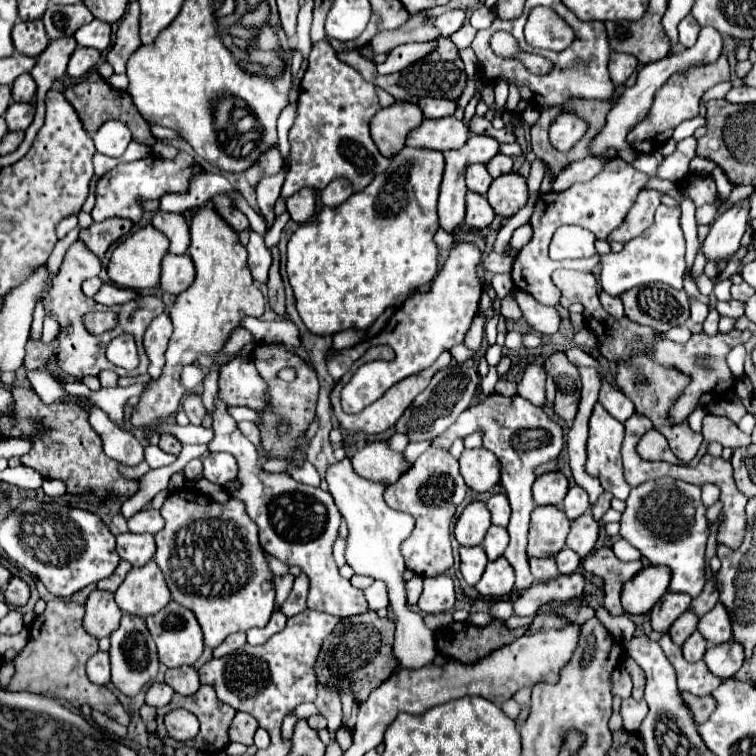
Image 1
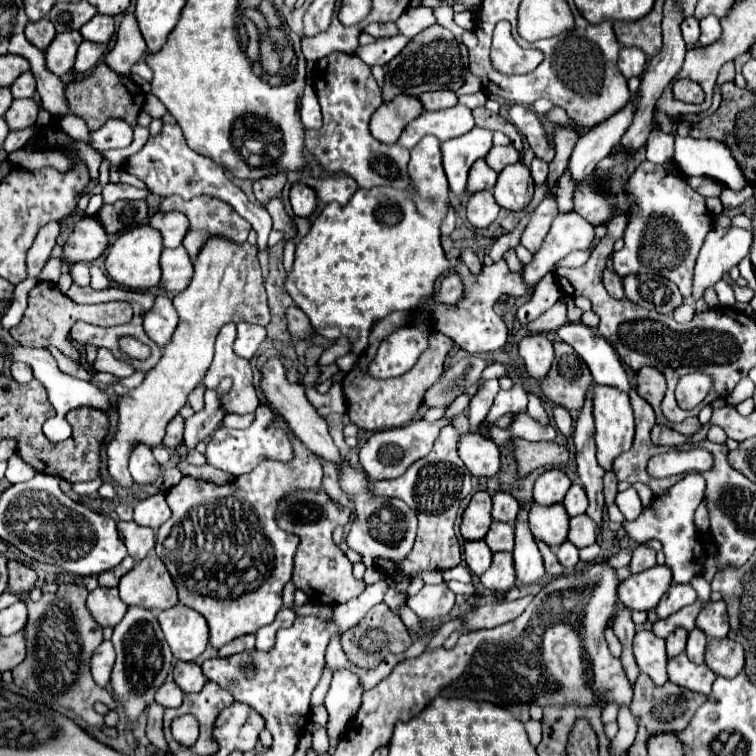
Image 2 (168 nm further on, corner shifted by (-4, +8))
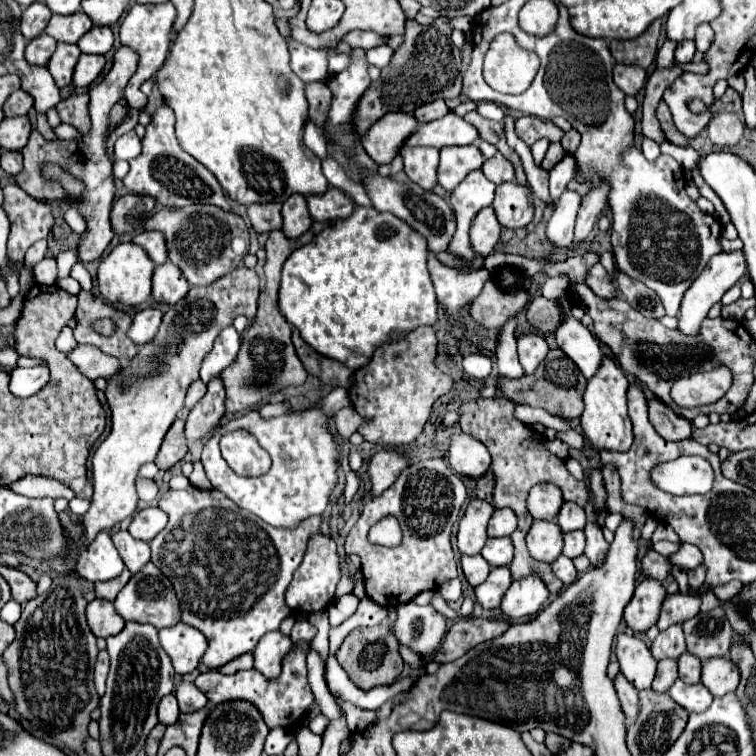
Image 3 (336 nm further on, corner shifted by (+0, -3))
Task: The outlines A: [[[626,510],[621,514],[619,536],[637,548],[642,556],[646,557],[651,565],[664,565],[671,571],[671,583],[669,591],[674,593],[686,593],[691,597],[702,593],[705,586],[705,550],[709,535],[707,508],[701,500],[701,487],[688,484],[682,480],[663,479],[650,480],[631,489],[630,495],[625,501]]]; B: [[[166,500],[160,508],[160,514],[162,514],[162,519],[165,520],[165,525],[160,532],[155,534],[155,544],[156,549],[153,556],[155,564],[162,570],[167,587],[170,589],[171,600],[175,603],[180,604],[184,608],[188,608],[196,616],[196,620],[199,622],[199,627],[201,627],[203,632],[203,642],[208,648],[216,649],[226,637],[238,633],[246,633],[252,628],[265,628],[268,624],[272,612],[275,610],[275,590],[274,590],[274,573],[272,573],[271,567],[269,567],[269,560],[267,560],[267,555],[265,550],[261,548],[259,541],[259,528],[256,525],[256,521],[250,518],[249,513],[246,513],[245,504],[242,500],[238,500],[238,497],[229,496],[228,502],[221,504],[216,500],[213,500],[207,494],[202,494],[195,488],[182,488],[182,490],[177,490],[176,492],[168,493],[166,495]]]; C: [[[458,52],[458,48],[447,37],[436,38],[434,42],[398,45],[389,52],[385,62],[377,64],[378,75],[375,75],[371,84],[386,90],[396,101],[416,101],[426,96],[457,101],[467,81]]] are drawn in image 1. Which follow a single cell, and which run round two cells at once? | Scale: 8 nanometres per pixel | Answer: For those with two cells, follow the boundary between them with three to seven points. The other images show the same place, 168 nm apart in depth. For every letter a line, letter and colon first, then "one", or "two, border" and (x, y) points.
A: one
B: one
C: two, border (434, 42), (432, 49), (406, 67), (404, 66), (392, 73), (378, 75)

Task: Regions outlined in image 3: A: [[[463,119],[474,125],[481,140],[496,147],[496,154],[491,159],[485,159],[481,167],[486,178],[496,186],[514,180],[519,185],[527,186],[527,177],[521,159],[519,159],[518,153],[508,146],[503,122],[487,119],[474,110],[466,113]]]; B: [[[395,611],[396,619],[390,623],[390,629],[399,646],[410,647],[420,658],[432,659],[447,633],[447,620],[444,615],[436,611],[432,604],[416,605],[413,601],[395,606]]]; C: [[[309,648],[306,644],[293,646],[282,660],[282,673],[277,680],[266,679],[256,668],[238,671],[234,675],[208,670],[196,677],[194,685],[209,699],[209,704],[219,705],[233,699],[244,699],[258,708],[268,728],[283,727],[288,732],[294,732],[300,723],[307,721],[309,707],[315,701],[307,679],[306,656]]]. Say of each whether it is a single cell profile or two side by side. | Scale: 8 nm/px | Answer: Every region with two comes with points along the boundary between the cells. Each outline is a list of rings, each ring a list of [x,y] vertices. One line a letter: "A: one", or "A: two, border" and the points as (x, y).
A: two, border (497, 152), (511, 164), (515, 179)
B: one
C: one

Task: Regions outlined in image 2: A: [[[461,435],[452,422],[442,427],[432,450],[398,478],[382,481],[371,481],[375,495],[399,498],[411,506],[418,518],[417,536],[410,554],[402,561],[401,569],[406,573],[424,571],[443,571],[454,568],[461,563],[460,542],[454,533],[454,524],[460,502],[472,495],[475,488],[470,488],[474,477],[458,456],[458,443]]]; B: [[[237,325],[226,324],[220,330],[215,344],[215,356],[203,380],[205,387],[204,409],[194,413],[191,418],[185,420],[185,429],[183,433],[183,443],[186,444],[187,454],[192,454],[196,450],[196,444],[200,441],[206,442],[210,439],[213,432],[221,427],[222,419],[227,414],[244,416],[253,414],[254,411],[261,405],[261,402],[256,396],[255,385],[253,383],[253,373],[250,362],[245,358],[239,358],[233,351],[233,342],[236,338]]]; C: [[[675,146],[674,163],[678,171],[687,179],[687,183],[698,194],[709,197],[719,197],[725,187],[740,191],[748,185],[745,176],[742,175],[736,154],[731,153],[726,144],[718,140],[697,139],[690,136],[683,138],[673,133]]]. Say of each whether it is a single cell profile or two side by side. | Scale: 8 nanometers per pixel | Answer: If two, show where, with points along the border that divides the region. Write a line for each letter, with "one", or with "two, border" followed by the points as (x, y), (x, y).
A: one
B: two, border (205, 389), (216, 388), (224, 378), (230, 380), (230, 387), (218, 400), (225, 414)
C: two, border (686, 178), (688, 176), (706, 176), (715, 179), (725, 186)

